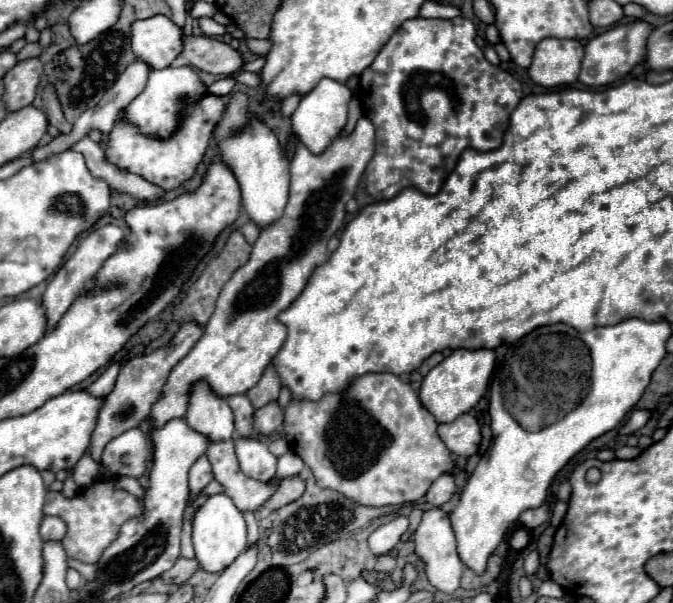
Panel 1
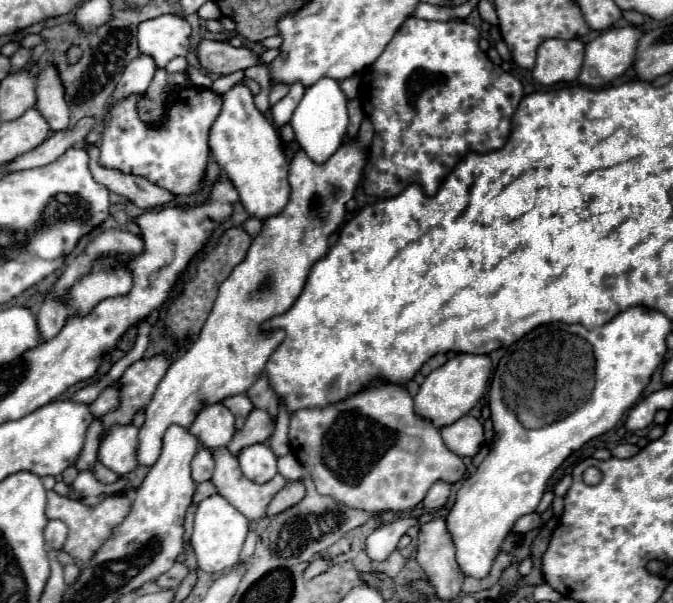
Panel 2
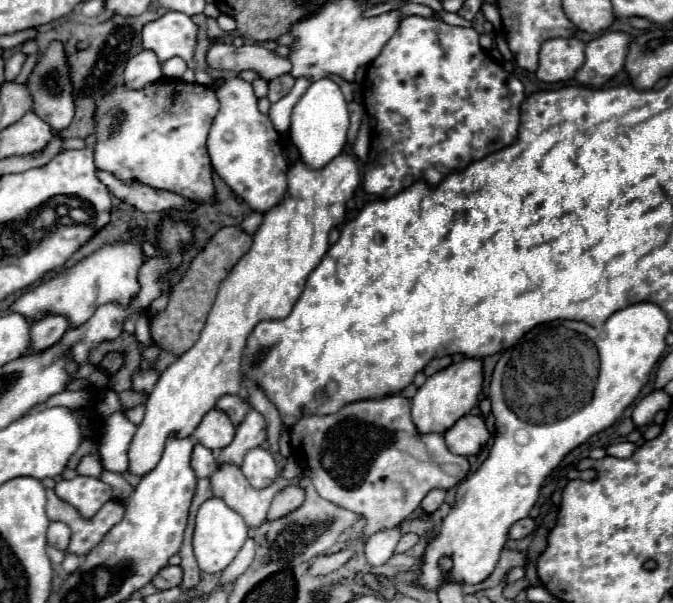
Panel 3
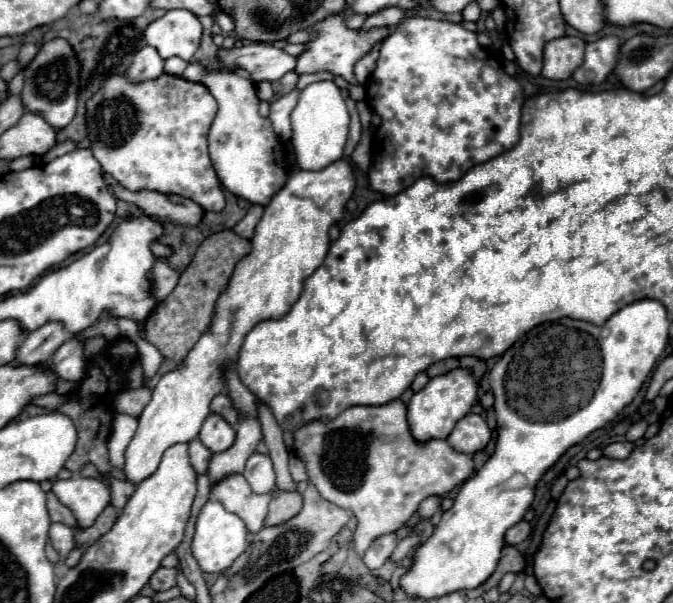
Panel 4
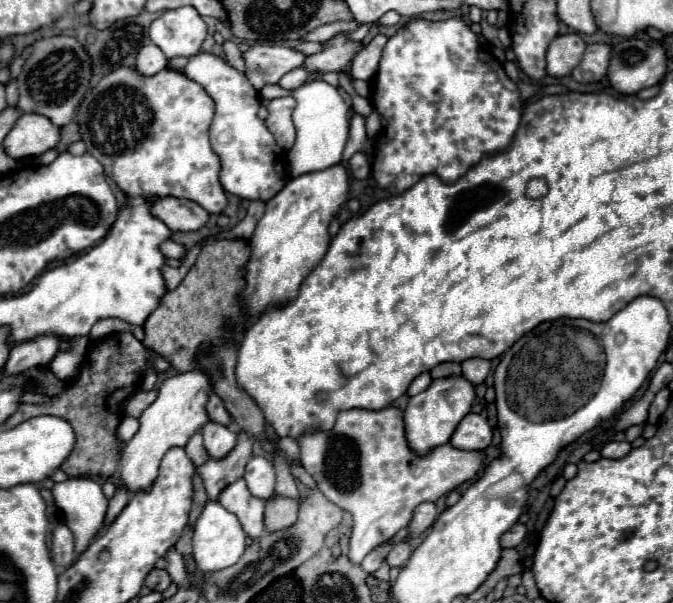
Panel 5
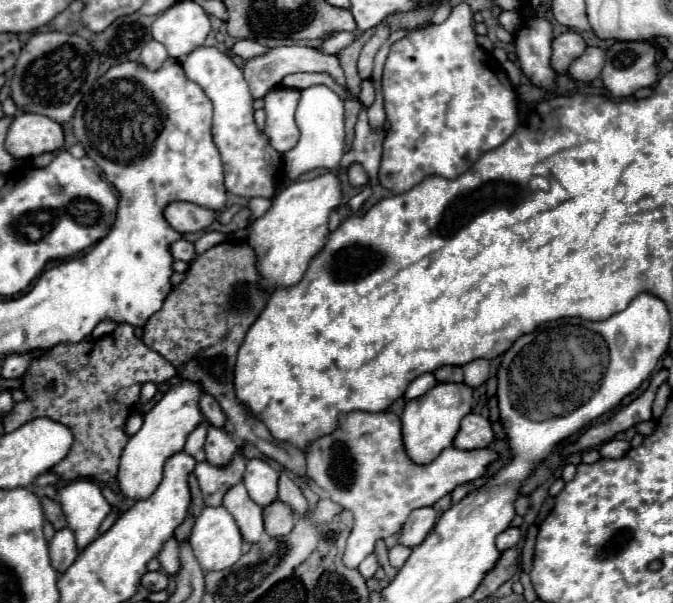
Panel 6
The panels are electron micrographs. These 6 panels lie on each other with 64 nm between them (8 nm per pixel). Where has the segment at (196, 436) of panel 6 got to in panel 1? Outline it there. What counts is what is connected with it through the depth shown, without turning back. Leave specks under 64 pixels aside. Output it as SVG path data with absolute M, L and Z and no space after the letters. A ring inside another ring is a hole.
M202 456L200 460L196 460L196 464L190 470L190 496L188 496L188 504L192 504L204 490L204 486L212 480L212 466L208 464L208 458Z

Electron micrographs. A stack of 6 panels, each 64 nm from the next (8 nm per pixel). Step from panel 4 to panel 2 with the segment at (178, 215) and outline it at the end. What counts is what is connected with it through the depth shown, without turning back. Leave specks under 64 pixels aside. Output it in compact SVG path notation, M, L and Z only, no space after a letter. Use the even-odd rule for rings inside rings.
M86 144L84 148L90 156L90 172L94 176L96 182L104 184L110 192L124 196L126 200L134 202L138 208L142 210L150 210L156 206L162 206L166 202L172 200L172 194L152 182L148 182L142 176L130 176L130 174L122 174L120 170L112 170L112 168L104 168L98 164L98 146L96 144Z

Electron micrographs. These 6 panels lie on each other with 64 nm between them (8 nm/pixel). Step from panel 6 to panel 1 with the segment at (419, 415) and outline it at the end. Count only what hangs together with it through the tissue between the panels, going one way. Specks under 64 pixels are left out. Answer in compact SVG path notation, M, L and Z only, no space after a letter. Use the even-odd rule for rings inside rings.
M456 348L456 350L452 350L450 356L446 356L438 366L434 366L424 376L422 388L420 388L422 404L432 412L436 422L456 420L460 414L474 408L478 404L478 400L484 396L490 374L494 370L494 364L496 364L494 350L488 350L488 348L478 348L478 350Z

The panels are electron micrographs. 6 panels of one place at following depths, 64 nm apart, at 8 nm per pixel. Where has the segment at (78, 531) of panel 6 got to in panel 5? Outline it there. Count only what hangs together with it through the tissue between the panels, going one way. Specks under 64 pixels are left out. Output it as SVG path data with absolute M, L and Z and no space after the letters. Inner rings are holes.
M68 478L64 482L58 482L52 488L52 496L54 496L56 506L64 514L68 528L72 528L72 532L74 532L76 558L78 558L88 548L88 544L96 536L96 532L100 532L104 516L106 516L106 508L108 508L108 498L104 496L100 482L96 482L92 478Z

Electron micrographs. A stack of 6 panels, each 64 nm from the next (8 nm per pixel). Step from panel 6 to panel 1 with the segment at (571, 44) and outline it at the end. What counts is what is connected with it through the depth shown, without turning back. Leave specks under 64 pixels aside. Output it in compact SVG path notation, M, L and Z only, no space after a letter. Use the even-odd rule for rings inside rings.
M544 38L536 44L528 76L544 88L574 84L578 80L582 56L584 46L580 40Z

